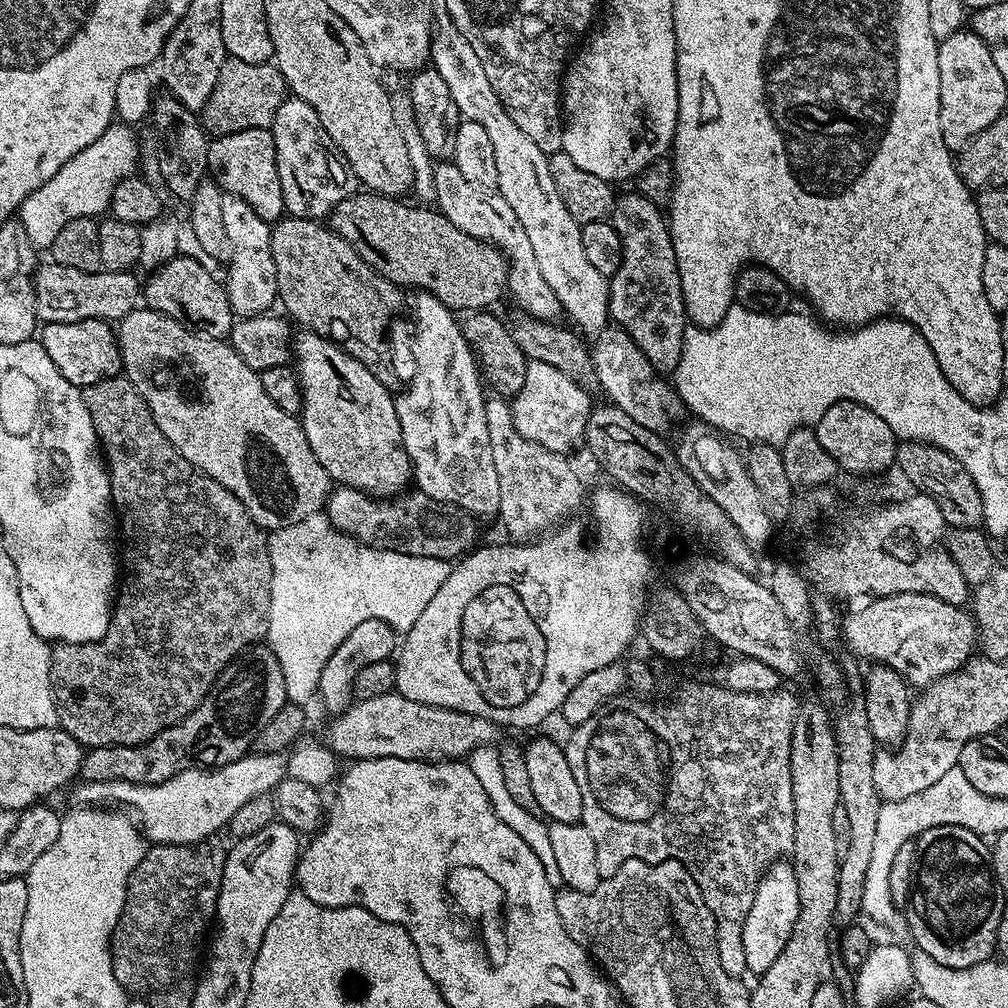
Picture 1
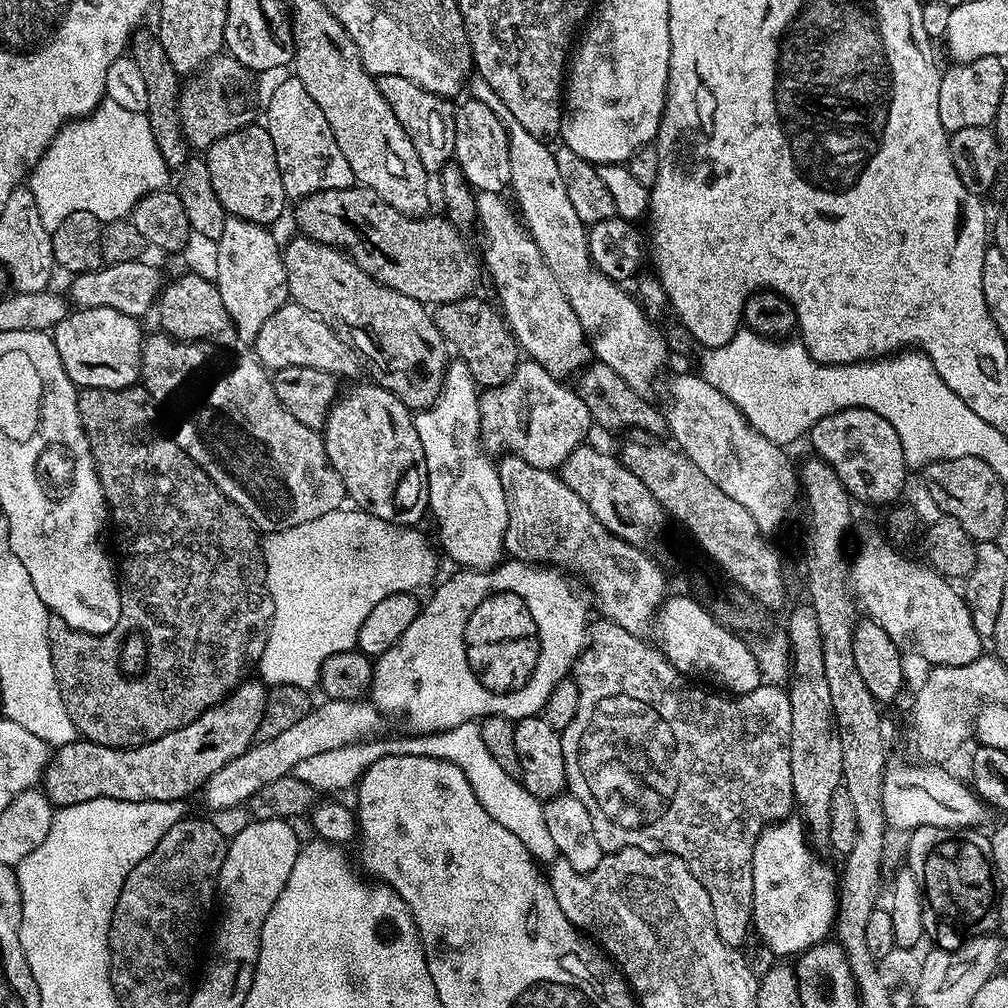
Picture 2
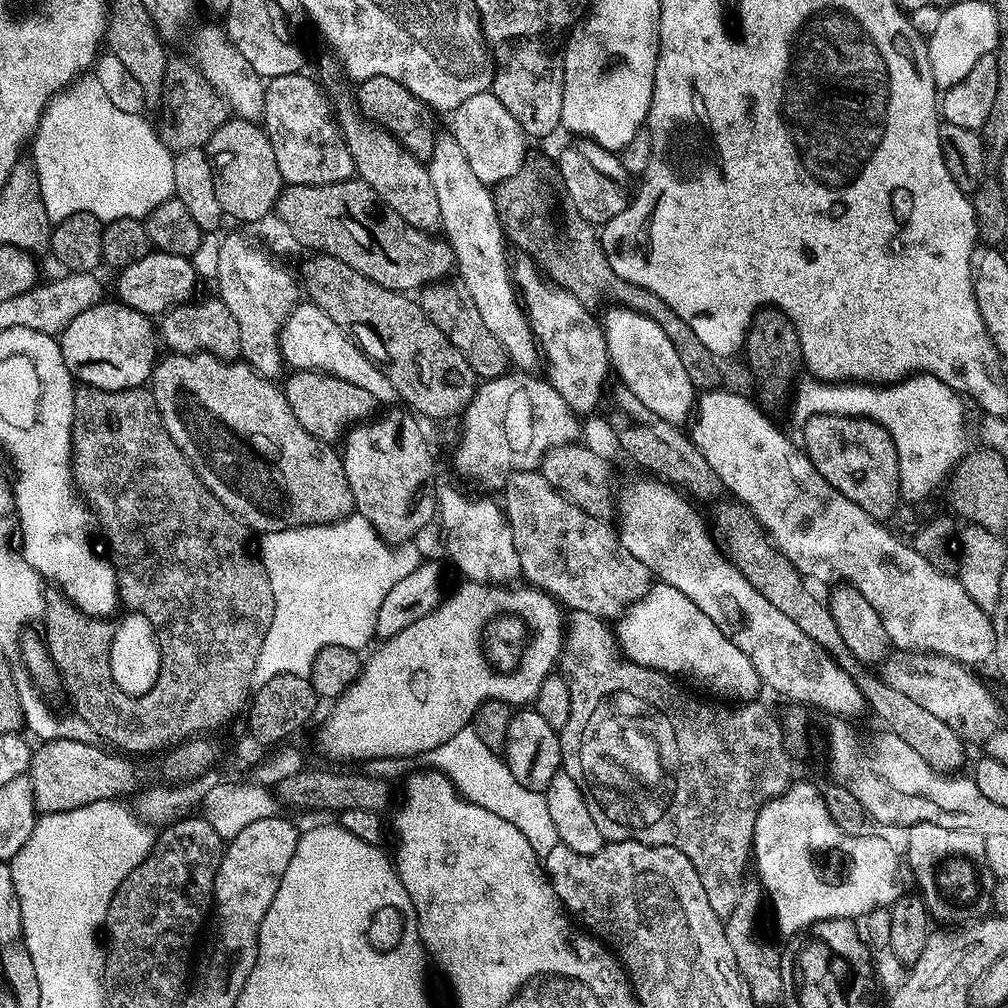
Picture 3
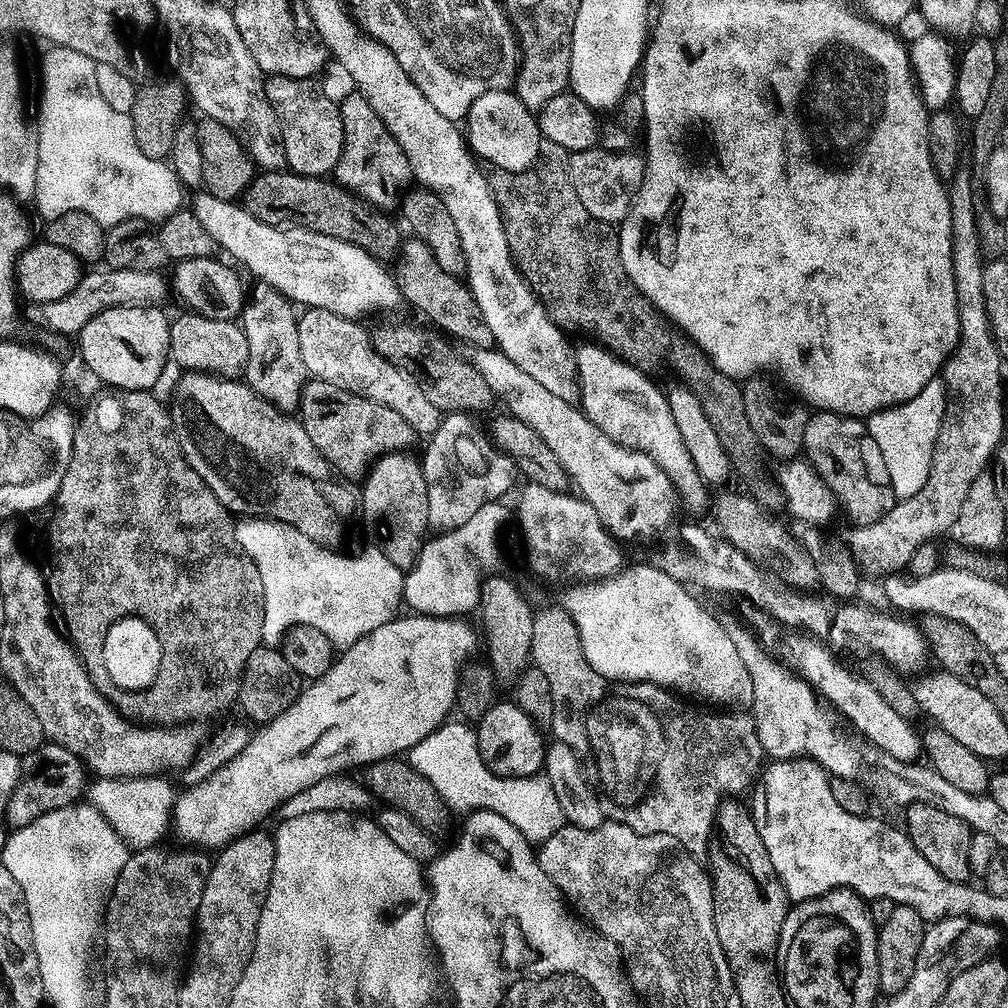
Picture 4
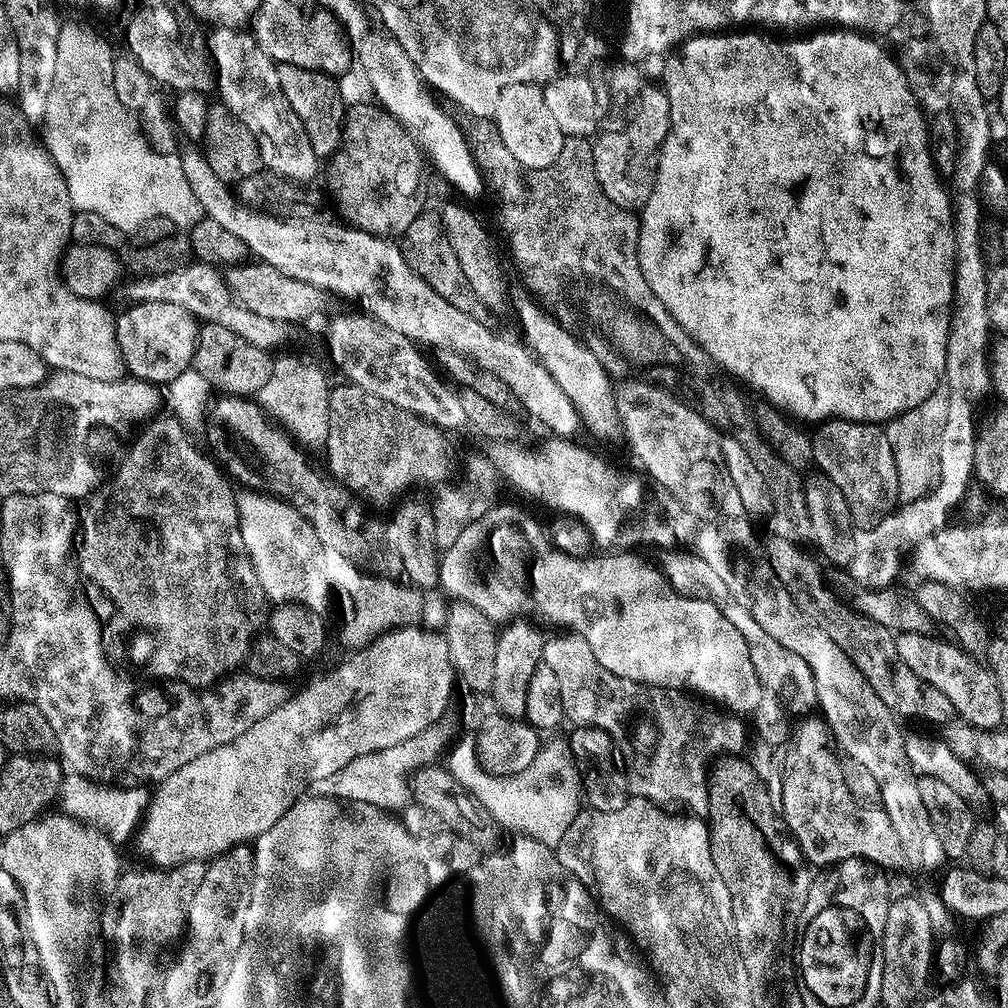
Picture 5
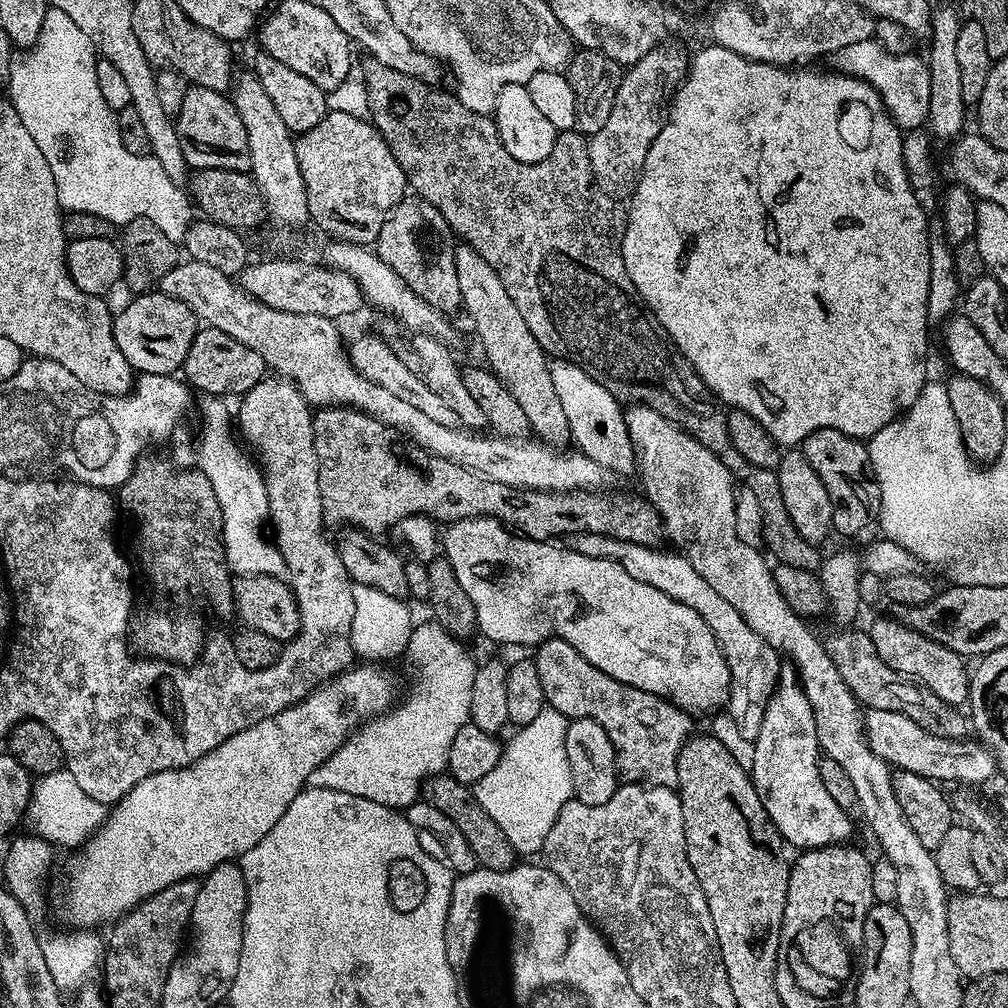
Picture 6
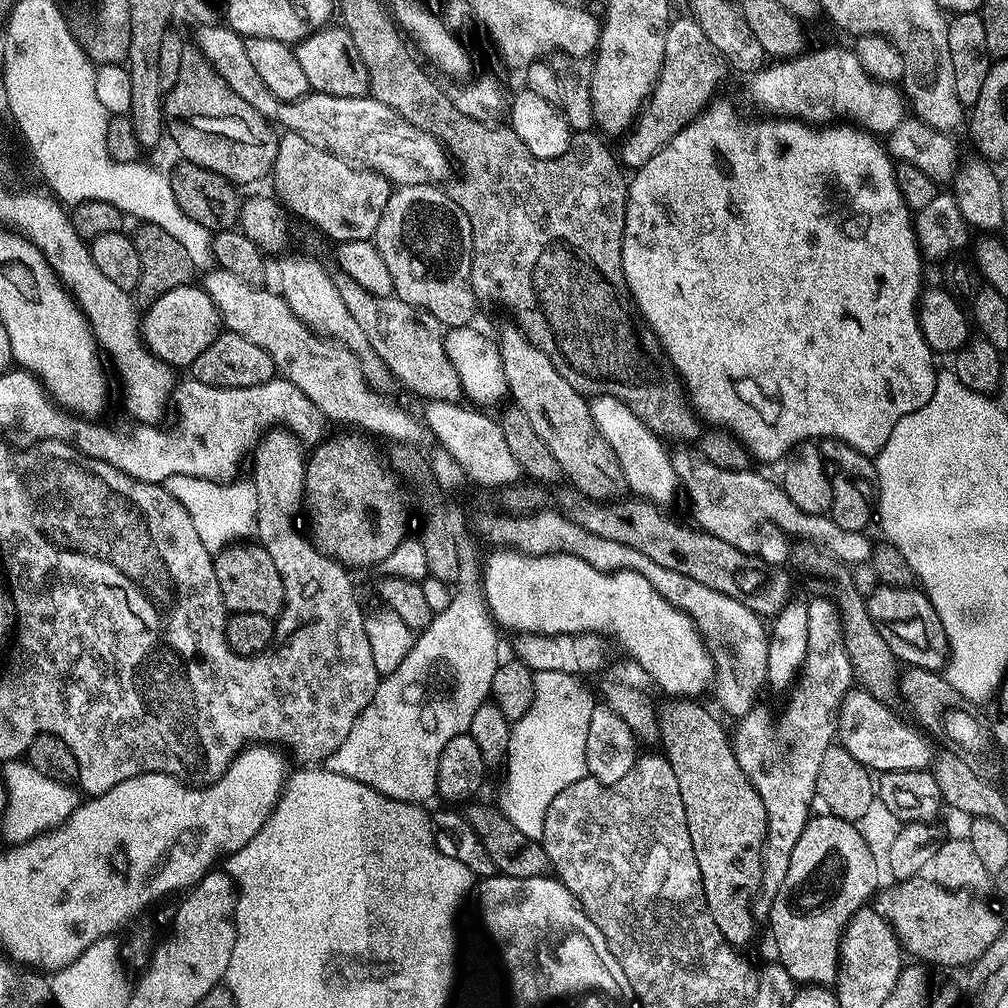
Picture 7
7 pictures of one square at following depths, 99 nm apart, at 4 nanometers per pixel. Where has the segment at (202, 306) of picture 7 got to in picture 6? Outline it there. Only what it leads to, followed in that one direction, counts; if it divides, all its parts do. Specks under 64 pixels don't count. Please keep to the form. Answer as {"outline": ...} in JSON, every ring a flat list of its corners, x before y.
{"outline":[[159,290,142,292,131,299,121,312,115,313,112,321,118,350,122,350,126,362,137,373,163,376,179,373,198,331,196,315,186,302,178,302,178,298,170,298]]}

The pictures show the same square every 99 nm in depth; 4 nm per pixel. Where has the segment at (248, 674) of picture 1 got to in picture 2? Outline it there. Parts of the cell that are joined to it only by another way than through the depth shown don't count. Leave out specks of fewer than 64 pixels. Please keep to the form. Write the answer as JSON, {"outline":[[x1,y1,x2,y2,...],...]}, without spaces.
{"outline":[[245,679,236,685,220,703,206,709,194,722,162,734,149,744,137,748,111,748,94,743,93,740,77,738,66,746,55,749,44,772,42,791,57,809,78,806,78,802,94,802,94,798,118,798,122,802,146,802,147,800,184,800,191,792,199,793,208,779,222,766,238,758,251,748,256,731,266,710,269,689,259,679]]}

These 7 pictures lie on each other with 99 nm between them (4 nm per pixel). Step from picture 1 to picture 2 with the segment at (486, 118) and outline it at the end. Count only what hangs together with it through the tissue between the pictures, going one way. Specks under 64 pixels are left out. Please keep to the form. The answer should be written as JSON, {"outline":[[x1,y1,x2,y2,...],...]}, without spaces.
{"outline":[[479,76,473,77,468,86,468,92,471,99,480,101,501,120,509,138,509,162,510,162,510,190,518,202,516,203,521,219,525,224,532,240,542,252,546,264,558,279,559,285,562,286,563,293,566,294,567,301,574,309,574,314,578,315,578,320,590,343,591,351,595,359,606,366,610,366,619,377,626,381,627,385,638,393,647,393,648,384,652,383,660,372,668,356,670,349,665,335,656,330,655,324,645,315,639,305,639,301,629,292,623,289,617,281,609,279,608,276,602,275,592,260,589,258,588,233,587,225,581,222,580,217,575,213,574,206,571,205,570,198,567,197,566,186,563,185,562,174,559,173,556,155,553,149,548,148,543,139,530,134,519,125,517,118,507,109,502,98,490,89,490,84,485,82]]}

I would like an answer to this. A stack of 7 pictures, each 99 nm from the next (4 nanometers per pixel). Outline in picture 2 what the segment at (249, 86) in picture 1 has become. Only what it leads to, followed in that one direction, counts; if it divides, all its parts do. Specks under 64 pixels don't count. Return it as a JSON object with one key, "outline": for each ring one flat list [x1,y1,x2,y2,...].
{"outline":[[227,53,213,56,205,68,183,83,178,98,180,121,185,141,191,149,207,150,218,138,253,123,246,92,251,71]]}

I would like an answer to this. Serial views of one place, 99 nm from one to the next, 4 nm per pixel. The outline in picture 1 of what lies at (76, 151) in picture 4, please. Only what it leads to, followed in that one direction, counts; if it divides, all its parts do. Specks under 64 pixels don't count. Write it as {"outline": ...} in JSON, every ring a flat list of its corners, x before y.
{"outline":[[123,122,112,123,96,142,90,142,86,150,74,154,74,158,54,174,54,178,38,186,38,190,21,202,18,219,26,230,26,238,30,238,37,250,51,249,58,230,62,230,66,222,74,222,74,218,83,216,96,218,109,211,111,192,120,180,137,171,140,148,132,132,135,131]]}

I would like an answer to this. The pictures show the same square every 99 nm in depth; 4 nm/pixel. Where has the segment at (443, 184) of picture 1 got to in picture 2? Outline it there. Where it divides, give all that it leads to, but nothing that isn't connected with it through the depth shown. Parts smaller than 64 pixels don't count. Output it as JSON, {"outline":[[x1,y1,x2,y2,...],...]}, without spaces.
{"outline":[[476,192,474,196,474,220,484,231,482,262,500,295,499,311,517,344,551,376,579,373,590,360,590,344,582,324,531,234,504,198,498,192]]}

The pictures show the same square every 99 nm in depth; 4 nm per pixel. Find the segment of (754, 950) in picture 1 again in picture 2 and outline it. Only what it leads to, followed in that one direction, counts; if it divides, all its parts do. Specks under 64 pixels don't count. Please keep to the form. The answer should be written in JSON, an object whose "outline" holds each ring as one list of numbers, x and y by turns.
{"outline":[[789,818,787,820,777,820,776,823,768,825,762,830,762,834,758,838,758,842,754,846,754,858,752,859,752,873,754,874,754,898,752,899,752,922,751,927,760,935,760,940,776,955,776,958,792,958,804,951,806,948,812,947,813,944,819,944,825,939,824,936,833,931,834,921,836,918,836,901,838,899,838,876,834,871,831,872,818,857,815,856,813,845,810,843,809,837,806,835,804,821,799,818]]}

